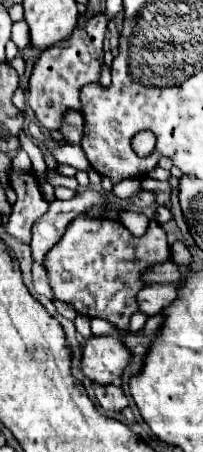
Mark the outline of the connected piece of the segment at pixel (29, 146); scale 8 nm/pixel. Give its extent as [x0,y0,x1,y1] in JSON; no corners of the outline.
[19,130,47,172]

